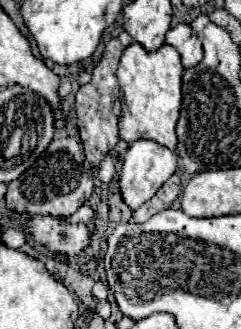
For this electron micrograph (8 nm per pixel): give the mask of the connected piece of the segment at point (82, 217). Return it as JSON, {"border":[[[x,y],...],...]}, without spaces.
{"border":[[[82,205],[76,213],[72,213],[70,217],[64,217],[66,223],[88,223],[94,217],[94,211],[88,205]]]}

